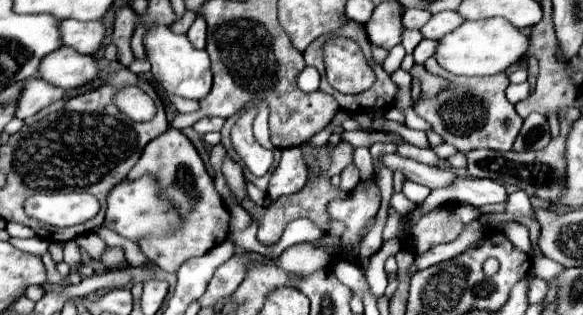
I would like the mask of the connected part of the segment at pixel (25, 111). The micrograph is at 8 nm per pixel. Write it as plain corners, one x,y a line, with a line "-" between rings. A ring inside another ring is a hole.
32,79
26,83
26,87
22,89
20,101
18,101
18,111
16,117
18,119
26,119
36,115
40,109
52,105
54,101
62,99
66,95
64,89
50,85
44,79

